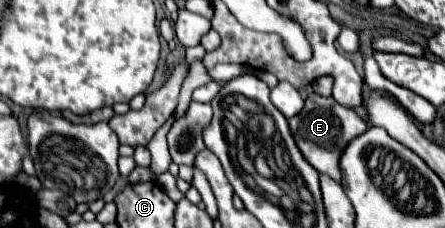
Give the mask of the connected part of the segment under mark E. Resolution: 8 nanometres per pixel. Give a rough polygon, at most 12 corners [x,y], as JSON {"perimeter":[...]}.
{"perimeter":[[310,94],[288,120],[304,158],[340,182],[340,152],[368,124]]}

